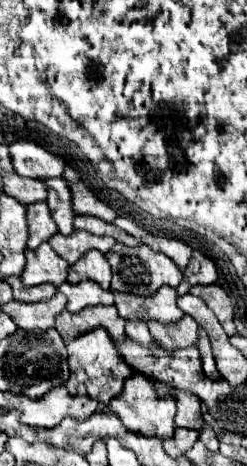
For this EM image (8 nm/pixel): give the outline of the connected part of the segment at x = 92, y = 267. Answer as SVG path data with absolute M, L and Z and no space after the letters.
M87 251L81 261L69 267L69 283L81 283L81 281L95 281L101 289L109 289L111 281L111 267L103 253L99 251Z

